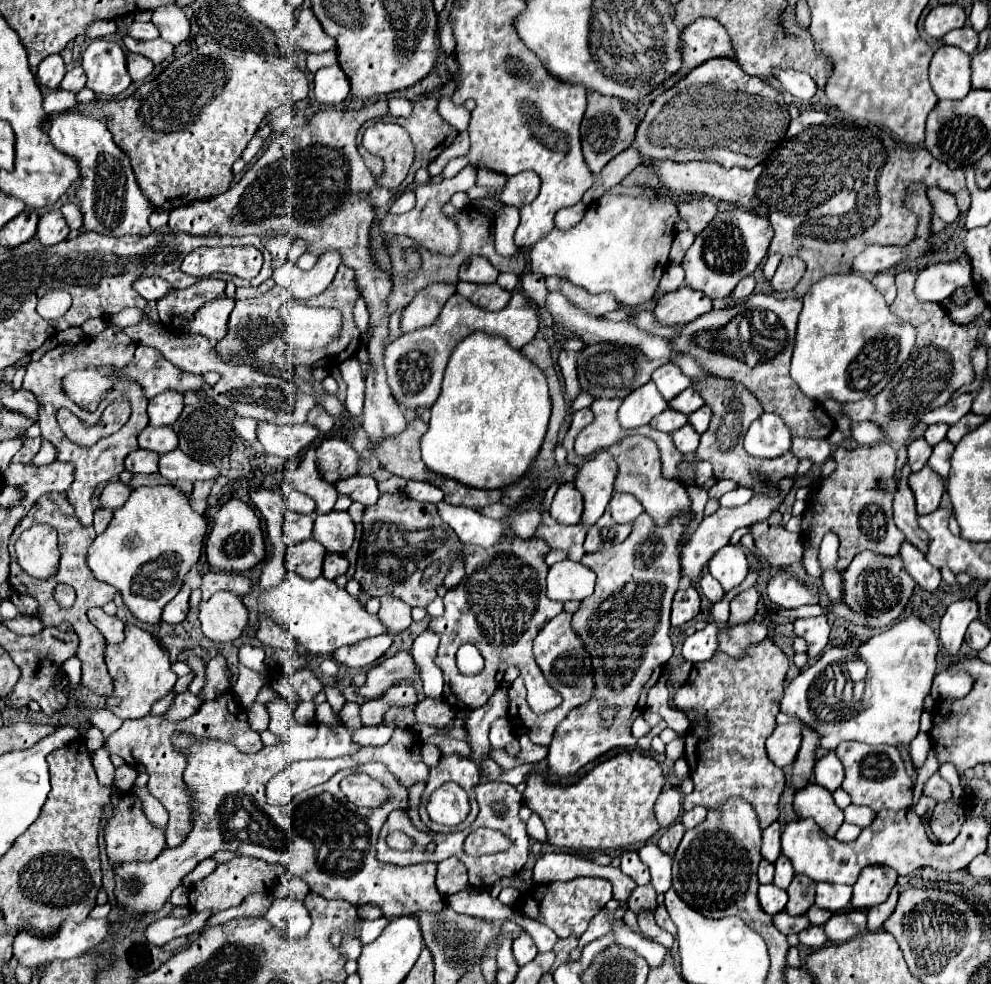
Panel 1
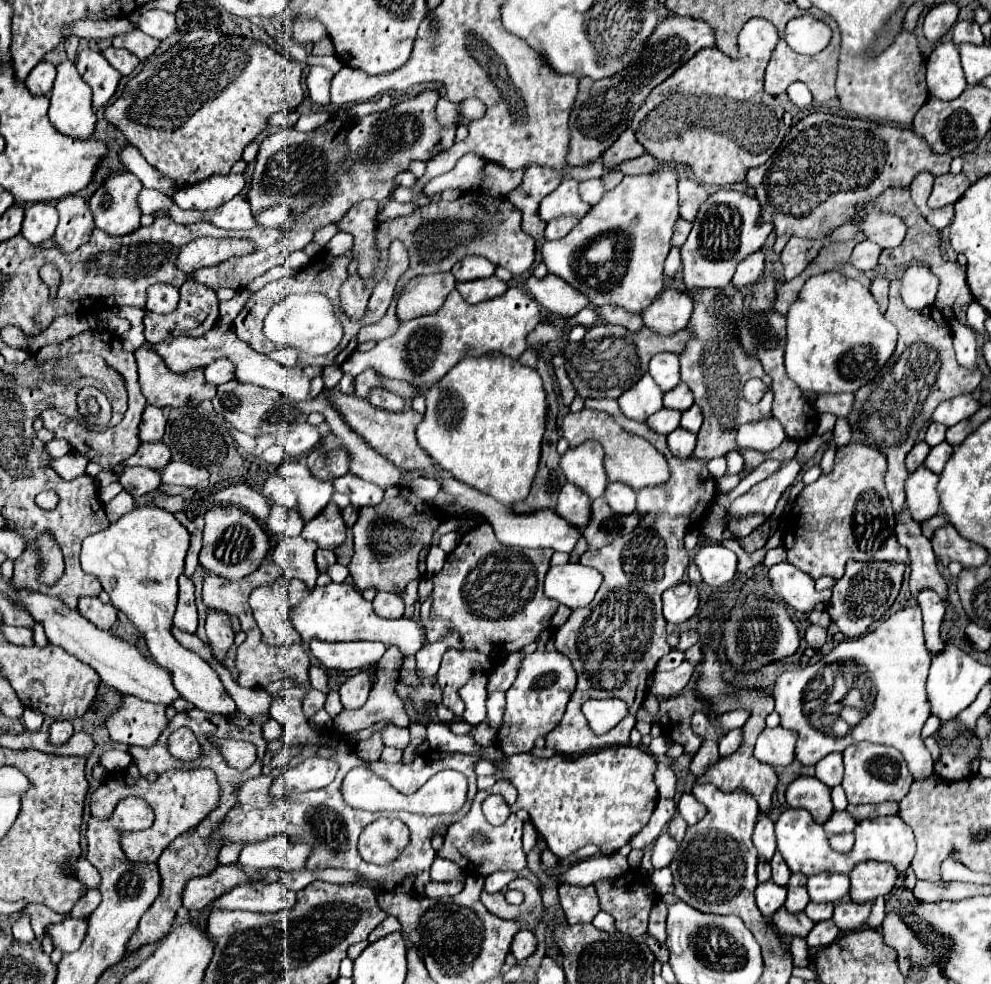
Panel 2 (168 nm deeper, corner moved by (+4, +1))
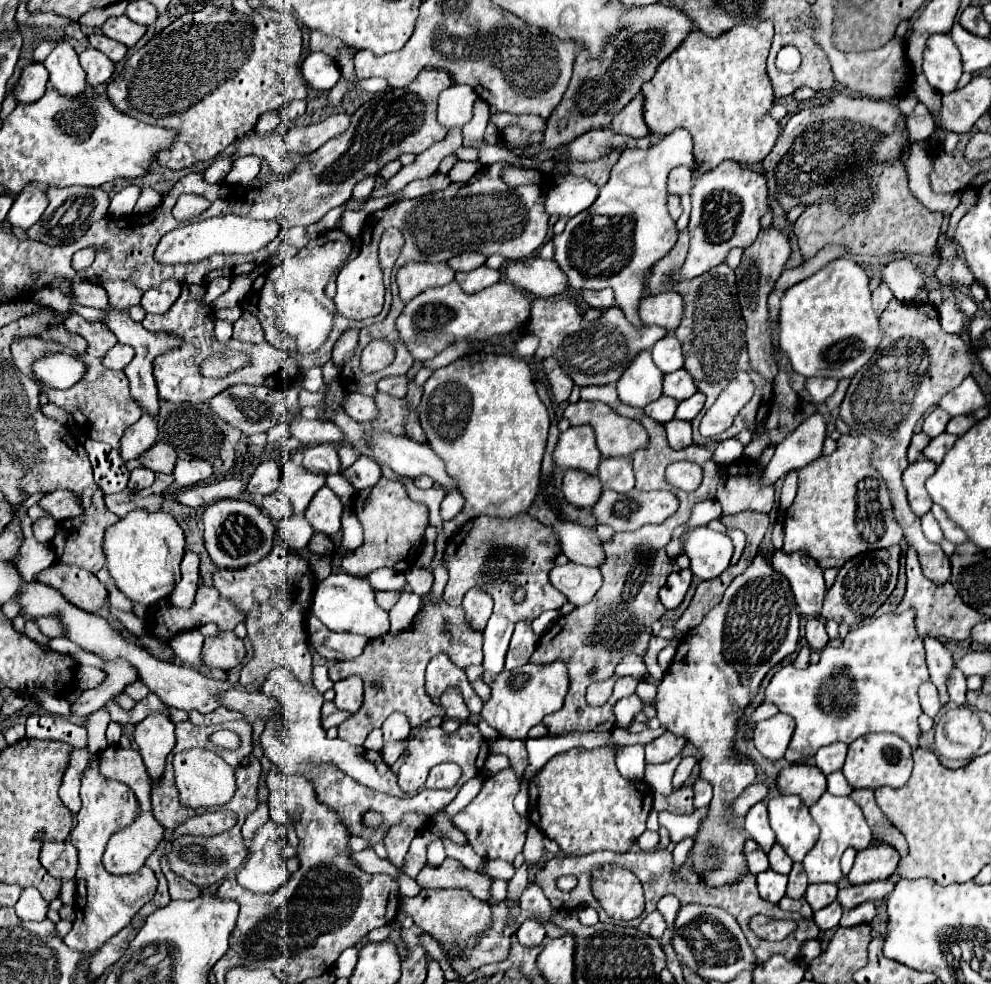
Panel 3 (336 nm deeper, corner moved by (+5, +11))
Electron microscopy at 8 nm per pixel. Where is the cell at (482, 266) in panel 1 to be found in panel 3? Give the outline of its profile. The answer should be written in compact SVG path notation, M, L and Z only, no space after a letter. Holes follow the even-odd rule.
M463 252L455 258L451 258L447 264L453 268L453 270L461 270L461 272L469 272L469 270L475 270L479 266L483 266L487 260L487 256L479 254L479 252Z

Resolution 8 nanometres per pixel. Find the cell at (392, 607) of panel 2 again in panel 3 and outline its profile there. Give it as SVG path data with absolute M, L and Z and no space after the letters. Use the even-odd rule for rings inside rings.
M375 592L375 600L383 610L391 610L397 604L399 594L401 592Z

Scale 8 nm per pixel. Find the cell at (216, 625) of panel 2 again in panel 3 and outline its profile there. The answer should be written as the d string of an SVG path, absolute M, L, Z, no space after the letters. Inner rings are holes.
M233 630L219 632L219 636L205 638L203 644L203 662L213 668L229 670L235 668L245 656L243 640L235 636Z

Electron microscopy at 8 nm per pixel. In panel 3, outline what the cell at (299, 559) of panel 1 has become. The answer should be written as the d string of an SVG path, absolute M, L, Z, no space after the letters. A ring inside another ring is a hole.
M289 516L287 520L281 522L279 526L279 534L285 540L287 546L291 546L293 550L301 552L303 548L307 548L311 536L313 536L313 528L307 524L307 520L303 516Z

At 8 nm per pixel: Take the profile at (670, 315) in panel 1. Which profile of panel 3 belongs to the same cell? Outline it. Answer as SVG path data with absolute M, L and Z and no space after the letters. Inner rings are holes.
M679 292L645 296L639 306L639 316L647 326L655 324L665 330L675 330L683 318L683 296L679 296Z

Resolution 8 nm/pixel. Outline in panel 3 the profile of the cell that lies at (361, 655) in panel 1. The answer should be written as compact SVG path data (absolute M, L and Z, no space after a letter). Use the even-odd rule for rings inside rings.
M309 612L307 614L307 632L311 646L327 660L351 660L363 652L369 638L357 634L337 634L329 628L323 628L319 620Z

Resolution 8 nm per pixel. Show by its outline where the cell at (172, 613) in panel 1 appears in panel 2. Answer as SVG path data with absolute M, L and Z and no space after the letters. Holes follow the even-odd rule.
M186 574L180 576L180 596L178 596L178 606L176 606L172 624L176 628L180 628L182 632L190 632L190 634L194 634L196 628L198 628L198 610L196 610L194 584Z

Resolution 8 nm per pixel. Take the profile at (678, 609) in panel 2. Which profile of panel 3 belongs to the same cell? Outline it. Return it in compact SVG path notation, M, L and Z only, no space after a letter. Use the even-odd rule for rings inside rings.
M679 570L679 572L669 574L667 584L659 592L661 602L665 604L667 610L673 610L683 602L685 594L689 590L689 584L691 584L691 576L693 576L691 570Z

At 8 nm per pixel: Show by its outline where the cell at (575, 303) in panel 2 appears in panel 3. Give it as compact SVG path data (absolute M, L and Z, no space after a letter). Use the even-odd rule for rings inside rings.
M531 256L527 260L511 262L505 268L505 274L511 284L535 294L537 298L561 296L567 290L567 276L561 272L555 260Z

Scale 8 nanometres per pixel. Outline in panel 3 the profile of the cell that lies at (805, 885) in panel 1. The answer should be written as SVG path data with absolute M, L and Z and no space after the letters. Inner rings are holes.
M795 862L793 870L789 874L789 884L787 884L787 896L789 898L803 898L805 890L807 890L809 882L807 882L807 874L803 872L803 864Z

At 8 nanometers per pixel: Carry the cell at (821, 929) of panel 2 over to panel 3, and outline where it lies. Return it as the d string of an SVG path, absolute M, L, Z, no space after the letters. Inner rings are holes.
M833 902L833 904L817 910L813 920L815 920L815 924L819 926L819 930L831 930L831 928L837 928L837 926L839 926L841 912L843 912L843 908L841 908L837 902Z

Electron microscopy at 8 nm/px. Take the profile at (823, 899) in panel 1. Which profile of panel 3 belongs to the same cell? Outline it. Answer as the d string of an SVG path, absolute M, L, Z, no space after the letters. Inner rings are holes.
M825 792L819 798L819 802L809 808L809 814L815 820L815 824L821 828L817 844L803 860L803 868L809 876L809 884L823 884L823 882L837 884L843 878L841 866L839 866L839 858L841 858L843 850L847 846L855 846L857 850L867 848L869 840L871 840L871 828L865 822L861 808L849 796L833 796L829 792Z

